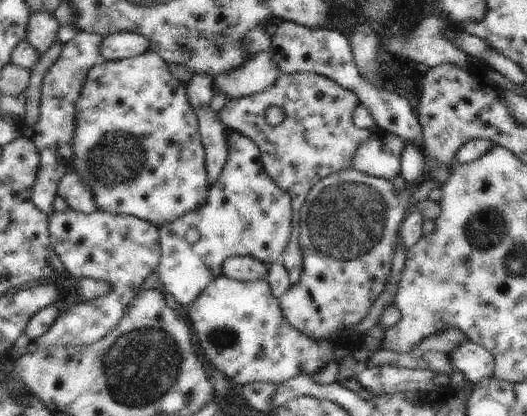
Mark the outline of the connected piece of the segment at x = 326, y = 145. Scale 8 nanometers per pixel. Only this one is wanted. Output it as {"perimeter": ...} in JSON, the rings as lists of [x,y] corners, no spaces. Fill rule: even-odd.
{"perimeter":[[[313,72],[283,74],[269,89],[260,94],[238,100],[228,100],[226,106],[217,114],[221,123],[230,131],[235,130],[253,140],[258,145],[265,173],[290,195],[293,217],[291,220],[291,239],[280,262],[287,268],[292,285],[300,282],[303,271],[303,252],[299,245],[299,214],[308,193],[322,179],[334,173],[352,168],[352,159],[358,147],[369,141],[378,131],[376,124],[371,129],[357,128],[352,122],[354,109],[359,105],[359,98],[352,89],[337,85],[324,75]]]}

